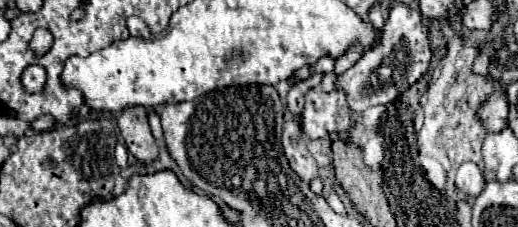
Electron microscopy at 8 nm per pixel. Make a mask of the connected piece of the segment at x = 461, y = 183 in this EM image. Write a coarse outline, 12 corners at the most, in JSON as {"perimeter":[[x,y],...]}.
{"perimeter":[[462,164],[456,188],[478,196],[486,186],[476,164]]}

